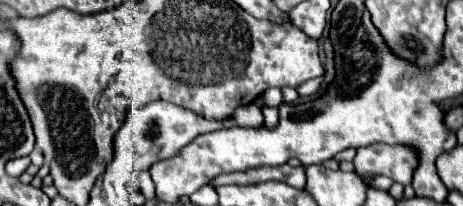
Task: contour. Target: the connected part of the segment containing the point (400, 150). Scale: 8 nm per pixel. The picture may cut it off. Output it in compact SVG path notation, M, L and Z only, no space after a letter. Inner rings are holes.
M371 144L357 150L353 160L355 172L373 174L373 176L389 176L403 186L411 184L411 176L419 166L419 156L413 156L413 148L407 146L391 146L391 144Z

